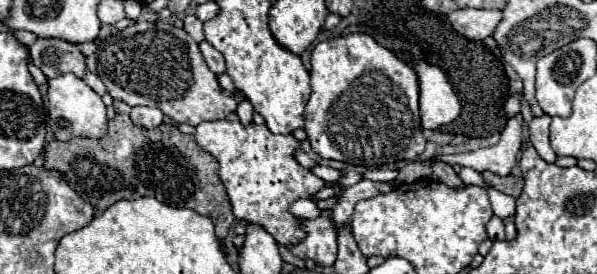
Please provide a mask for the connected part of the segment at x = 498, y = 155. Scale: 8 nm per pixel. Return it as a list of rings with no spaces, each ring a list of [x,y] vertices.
[[[521,115],[507,121],[507,127],[501,133],[501,141],[493,147],[461,153],[461,155],[439,155],[437,161],[449,165],[473,167],[475,171],[491,171],[495,175],[509,175],[513,165],[517,163],[517,153],[521,147]]]

